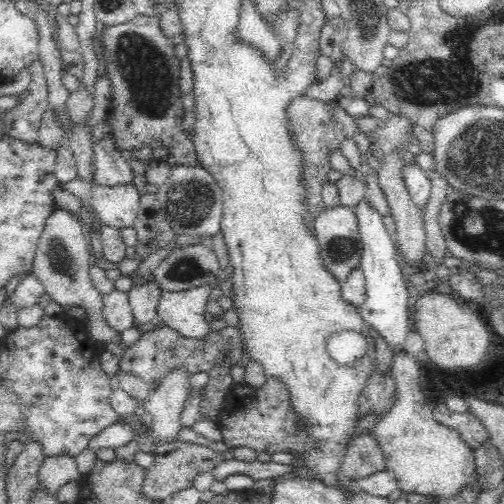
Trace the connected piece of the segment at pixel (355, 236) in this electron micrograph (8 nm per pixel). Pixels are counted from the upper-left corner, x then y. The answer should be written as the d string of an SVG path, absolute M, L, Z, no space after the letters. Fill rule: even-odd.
M328 206L314 220L314 233L317 235L320 256L324 266L337 278L344 282L354 266L359 266L362 254L361 234L359 233L357 216L354 208L348 206Z

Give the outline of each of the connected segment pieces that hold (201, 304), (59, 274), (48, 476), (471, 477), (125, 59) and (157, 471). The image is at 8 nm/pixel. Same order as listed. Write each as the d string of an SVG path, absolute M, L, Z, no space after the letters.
M212 285L174 292L161 289L156 304L156 321L178 332L182 337L205 338L211 331L204 321L203 313L206 302L214 293Z
M57 207L54 212L46 219L44 230L38 239L37 249L33 258L32 274L44 285L45 293L51 300L60 305L80 305L87 313L88 323L86 334L99 345L106 344L115 340L120 344L121 332L110 328L109 324L102 319L102 298L103 296L96 291L90 279L90 243L84 237L82 221L76 212L67 211Z
M71 456L45 457L39 468L39 484L54 495L62 484L77 479L80 480L82 477L78 473L74 457Z
M394 353L390 373L394 379L394 404L371 432L383 450L385 468L394 472L398 479L399 492L416 492L427 496L432 503L454 496L466 484L478 486L478 481L472 449L460 438L458 431L434 418L432 406L420 391L417 362L415 354Z
M139 15L130 22L105 26L102 29L101 47L103 48L103 63L110 80L111 103L107 117L112 127L110 136L119 149L132 153L144 164L150 160L161 160L167 166L180 166L182 164L196 166L195 148L191 139L192 134L183 130L185 111L183 98L180 95L179 67L180 62L174 54L171 38L166 37L158 26L158 18Z
M178 440L160 443L152 453L154 464L145 474L142 492L145 496L163 503L167 503L178 490L192 485L198 474L210 472L211 469L225 460L222 452L216 452L208 446Z

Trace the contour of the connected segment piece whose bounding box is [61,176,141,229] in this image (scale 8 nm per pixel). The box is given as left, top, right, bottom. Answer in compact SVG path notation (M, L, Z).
M78 176L71 182L62 183L62 189L80 199L82 206L92 209L96 216L108 226L114 228L132 227L139 209L141 195L134 183L116 184L116 186L103 186Z

